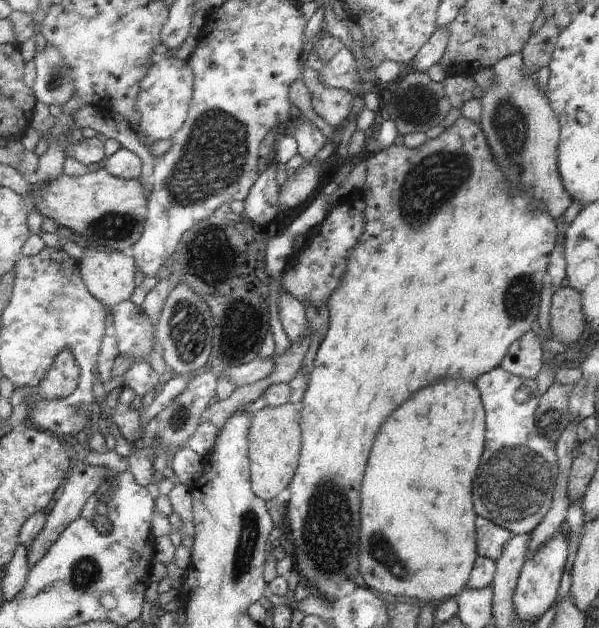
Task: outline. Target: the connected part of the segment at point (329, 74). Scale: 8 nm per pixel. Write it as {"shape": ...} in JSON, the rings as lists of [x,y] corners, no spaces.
{"shape":[[[345,51],[333,56],[326,65],[323,65],[318,78],[325,87],[339,88],[348,92],[361,82],[355,69],[355,59]]]}

